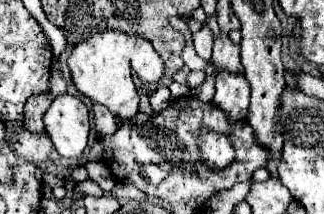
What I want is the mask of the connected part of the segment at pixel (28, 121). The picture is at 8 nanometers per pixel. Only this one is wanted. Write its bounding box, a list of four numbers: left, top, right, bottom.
[25,90,53,132]

